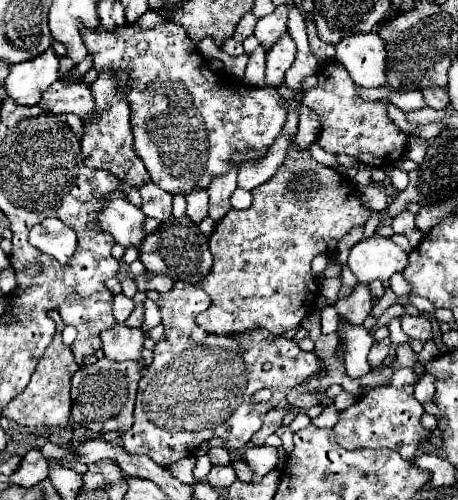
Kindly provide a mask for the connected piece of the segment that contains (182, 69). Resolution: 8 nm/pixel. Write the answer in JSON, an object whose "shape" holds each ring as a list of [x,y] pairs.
{"shape":[[[173,22],[157,24],[151,30],[135,30],[131,24],[125,24],[113,32],[103,28],[99,30],[81,30],[83,42],[93,56],[93,68],[97,72],[129,72],[125,82],[125,100],[131,110],[131,128],[133,128],[133,148],[143,160],[151,180],[169,194],[189,194],[191,190],[207,190],[211,180],[227,174],[235,166],[231,162],[233,154],[241,152],[267,152],[275,138],[281,134],[283,124],[287,122],[287,102],[279,96],[277,88],[253,88],[243,80],[233,80],[229,76],[217,76],[207,60],[199,54],[195,42],[187,38],[183,26]]]}

